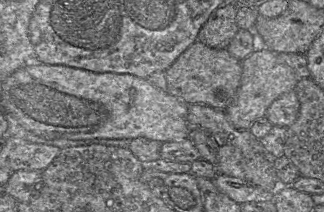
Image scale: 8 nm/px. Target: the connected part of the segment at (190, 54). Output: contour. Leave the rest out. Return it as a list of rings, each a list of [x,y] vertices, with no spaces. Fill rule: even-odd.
[[[196,41],[164,73],[167,81],[166,91],[186,104],[203,104],[226,110],[240,85],[241,61],[231,56],[226,48],[214,49]]]

